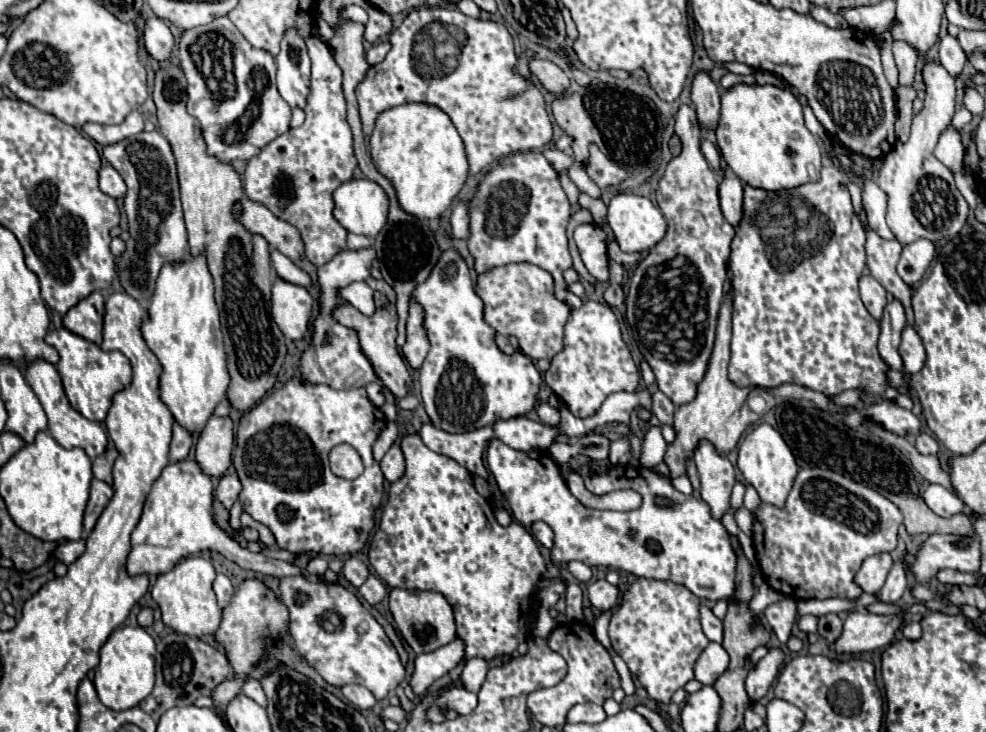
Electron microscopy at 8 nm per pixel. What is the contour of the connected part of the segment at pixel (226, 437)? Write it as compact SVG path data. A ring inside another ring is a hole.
M212 416L196 442L196 462L208 476L222 476L230 466L234 444L230 416Z

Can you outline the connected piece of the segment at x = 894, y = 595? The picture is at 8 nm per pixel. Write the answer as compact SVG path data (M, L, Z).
M894 562L894 566L886 578L886 584L880 590L880 602L894 604L900 600L904 590L906 590L906 570L904 570L902 562Z

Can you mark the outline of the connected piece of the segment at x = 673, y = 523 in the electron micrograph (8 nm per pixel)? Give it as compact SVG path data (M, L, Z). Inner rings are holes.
M492 440L488 444L486 452L488 470L494 474L496 484L500 492L506 496L514 518L520 524L532 526L534 522L546 522L554 530L554 548L552 552L558 552L558 558L552 558L554 564L580 560L588 566L604 566L604 568L616 568L624 570L628 574L634 574L638 578L656 578L656 580L672 580L676 584L684 584L690 592L694 592L702 600L722 600L734 594L734 578L736 578L736 554L730 544L730 534L722 526L720 520L712 518L708 504L692 494L678 492L670 478L664 478L662 474L644 468L644 466L608 466L604 474L590 474L586 476L586 488L594 494L608 494L612 490L634 490L642 496L642 506L632 512L612 512L612 510L590 510L582 506L570 492L560 466L552 460L548 450L530 450L520 452L510 446L506 446L500 440ZM654 496L666 496L674 500L674 508L658 508L654 504Z

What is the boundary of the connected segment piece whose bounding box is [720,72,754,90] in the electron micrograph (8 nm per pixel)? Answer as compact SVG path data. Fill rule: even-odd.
M728 72L728 74L724 74L722 80L720 80L720 86L722 86L724 90L730 90L730 88L736 86L736 84L754 84L754 76L738 76L738 74Z

